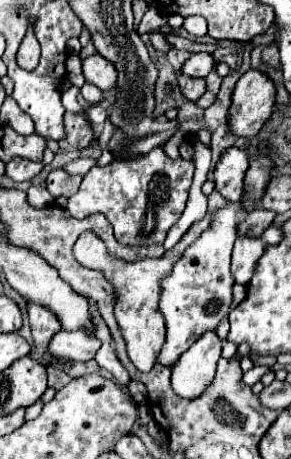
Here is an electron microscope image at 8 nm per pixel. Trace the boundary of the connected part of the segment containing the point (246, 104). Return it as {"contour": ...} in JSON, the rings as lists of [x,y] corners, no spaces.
{"contour":[[[249,69],[235,85],[227,115],[229,133],[253,139],[275,107],[275,87],[267,75]]]}

